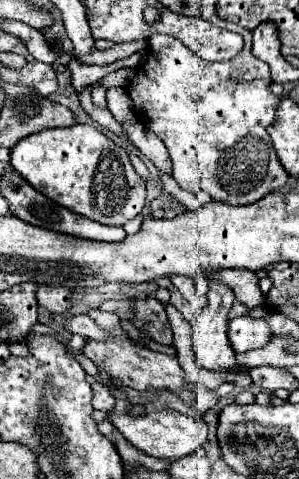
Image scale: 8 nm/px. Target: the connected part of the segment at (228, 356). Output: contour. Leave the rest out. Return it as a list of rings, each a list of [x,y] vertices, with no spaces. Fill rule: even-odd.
[[[217,280],[207,282],[209,282],[209,294],[207,294],[209,304],[193,324],[193,350],[203,368],[229,370],[235,364],[235,352],[231,348],[231,342],[227,340],[227,324],[229,324],[229,312],[235,302],[235,294],[231,292],[231,288],[227,288],[227,284],[219,284]]]

